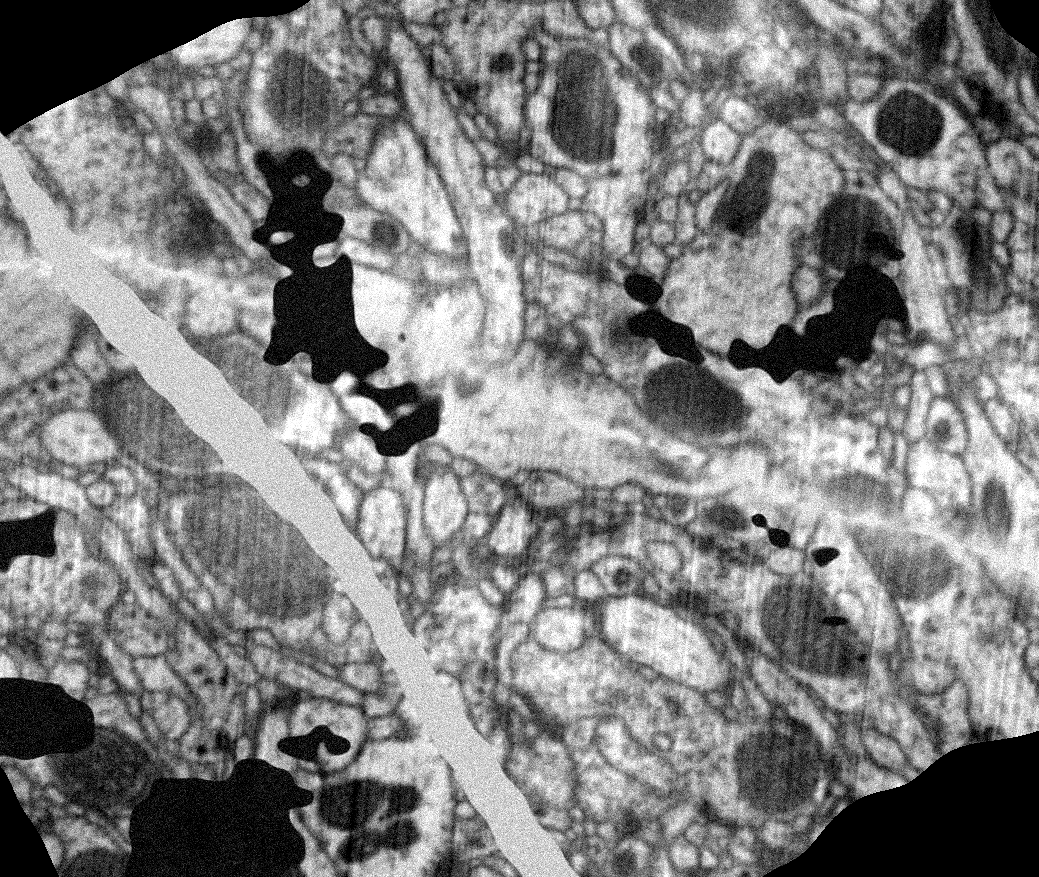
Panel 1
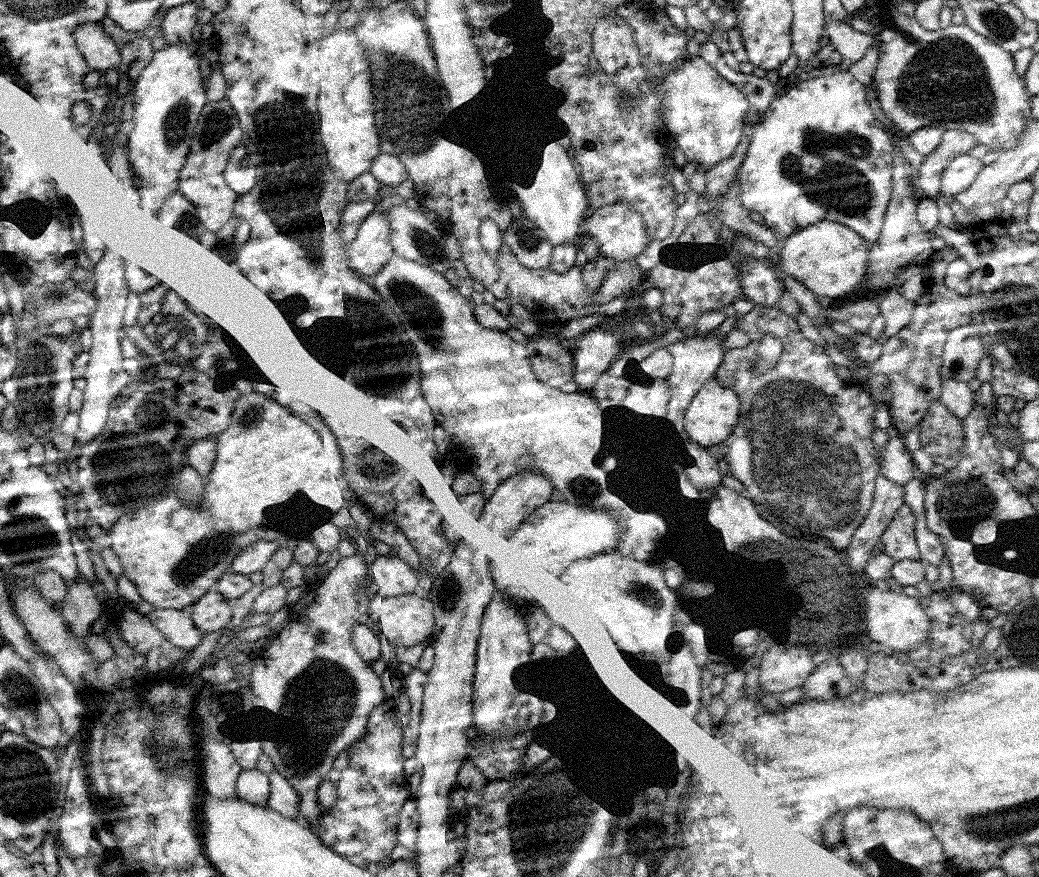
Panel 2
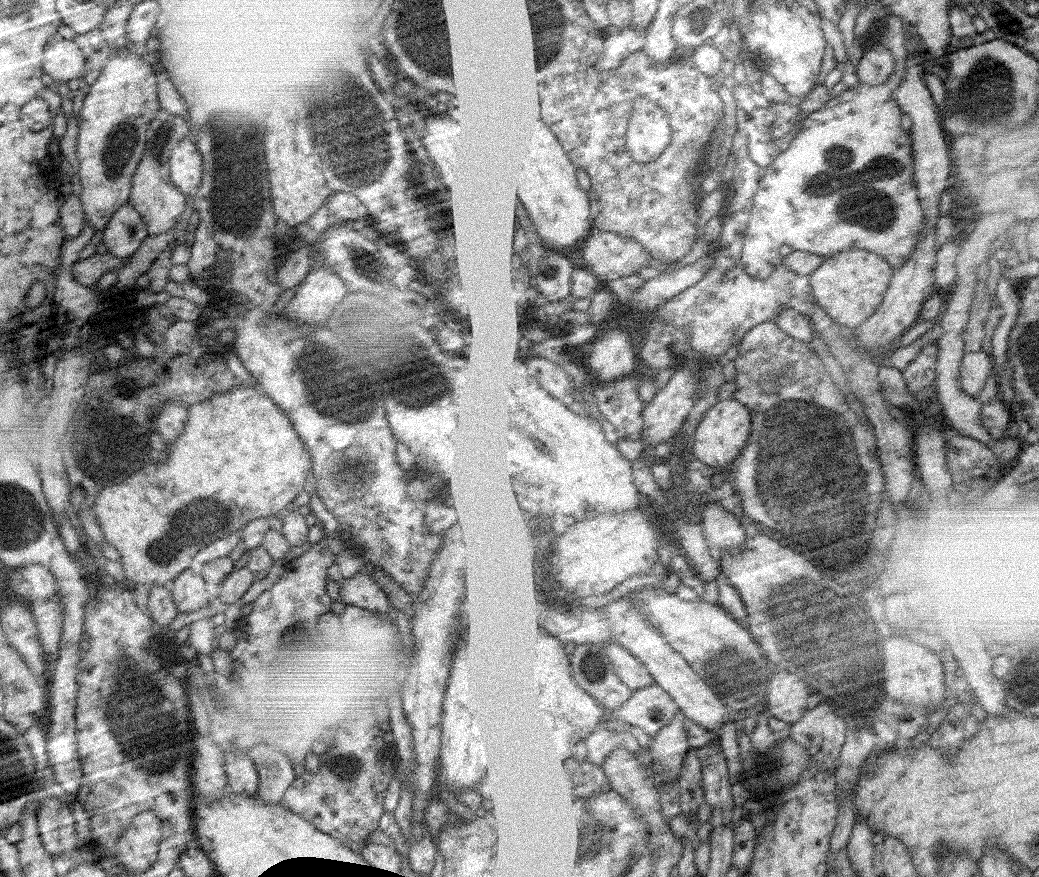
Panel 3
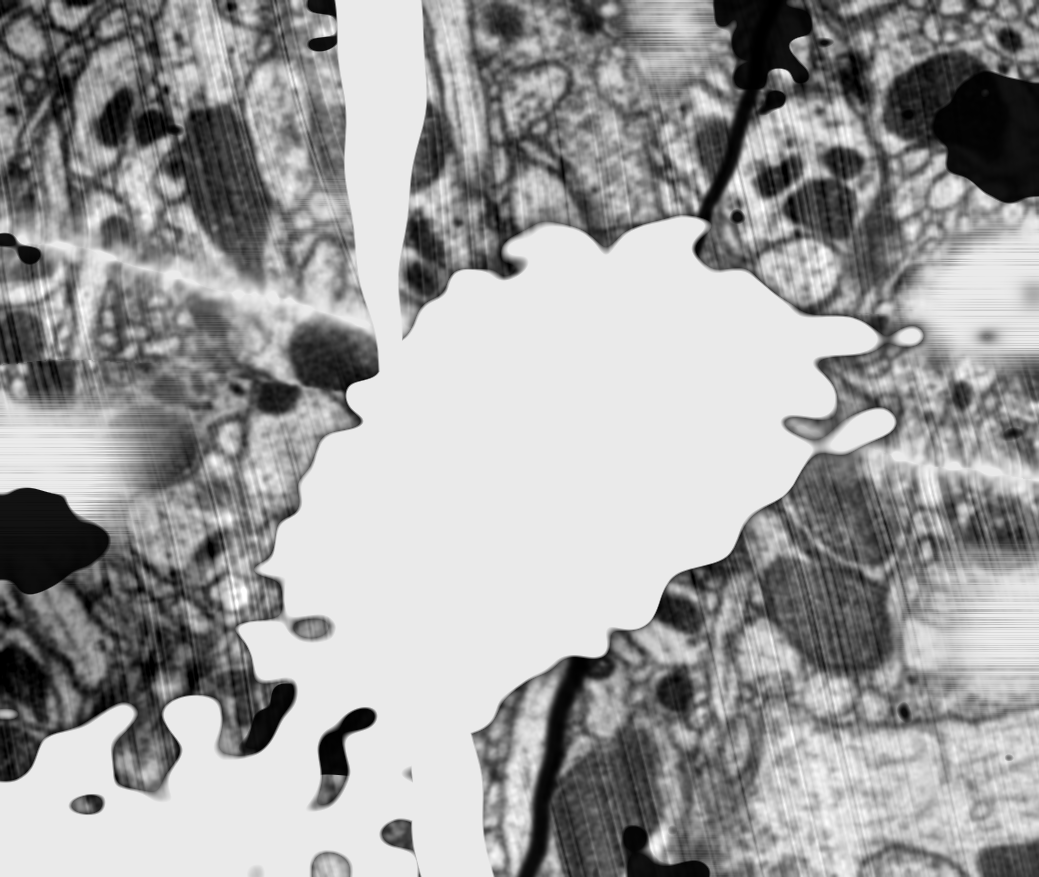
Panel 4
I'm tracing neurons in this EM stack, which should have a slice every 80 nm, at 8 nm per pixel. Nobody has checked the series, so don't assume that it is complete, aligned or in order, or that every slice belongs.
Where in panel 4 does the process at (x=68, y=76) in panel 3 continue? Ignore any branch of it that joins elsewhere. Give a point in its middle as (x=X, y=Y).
(x=26, y=36)

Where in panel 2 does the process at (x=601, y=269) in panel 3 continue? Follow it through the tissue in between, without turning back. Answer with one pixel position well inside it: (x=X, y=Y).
(x=620, y=232)

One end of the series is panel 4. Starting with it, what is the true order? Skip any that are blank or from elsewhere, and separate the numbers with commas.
4, 2, 1, 3

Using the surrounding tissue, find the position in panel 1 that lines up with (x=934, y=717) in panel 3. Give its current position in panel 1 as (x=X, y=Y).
(x=25, y=407)

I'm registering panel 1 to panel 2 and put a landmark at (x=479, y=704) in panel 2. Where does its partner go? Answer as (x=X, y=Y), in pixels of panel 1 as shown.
(x=422, y=169)

